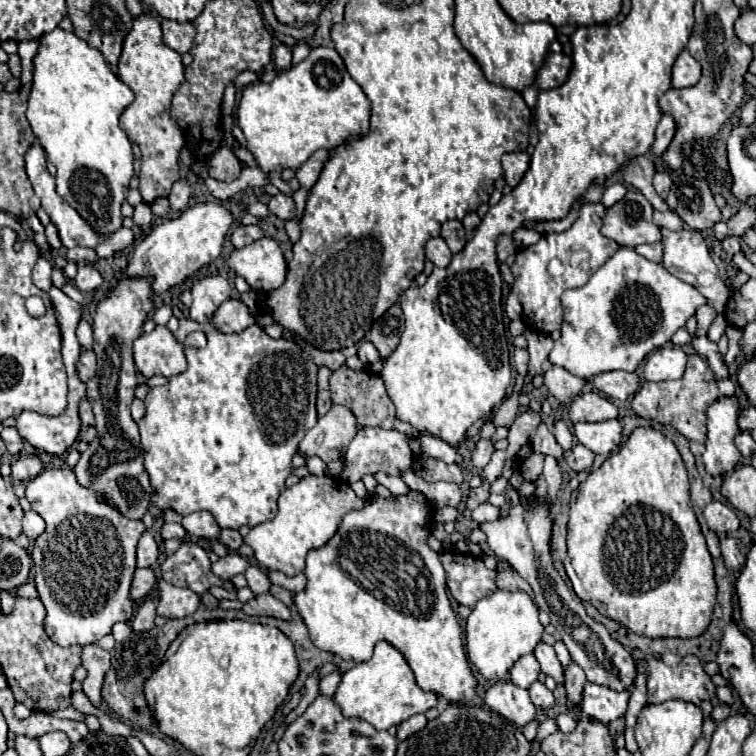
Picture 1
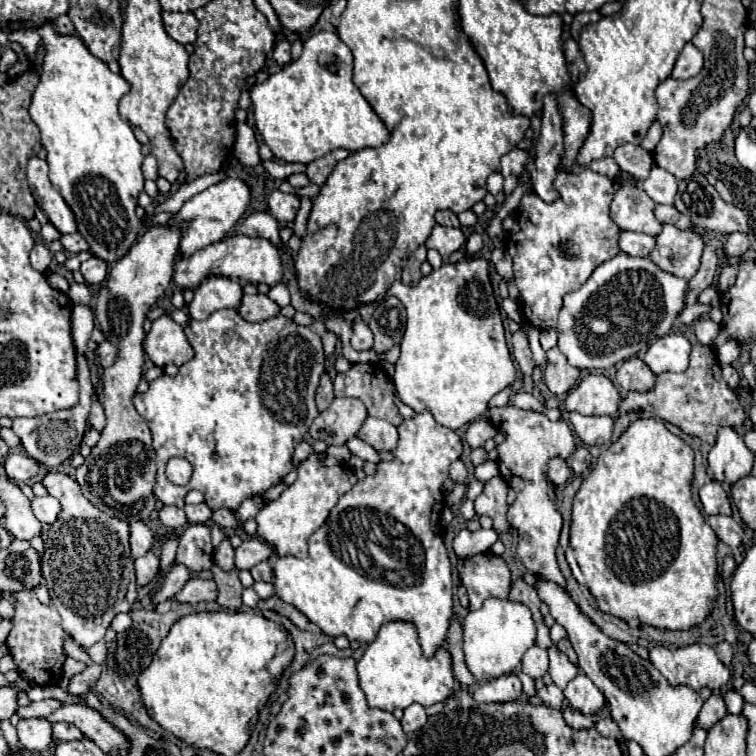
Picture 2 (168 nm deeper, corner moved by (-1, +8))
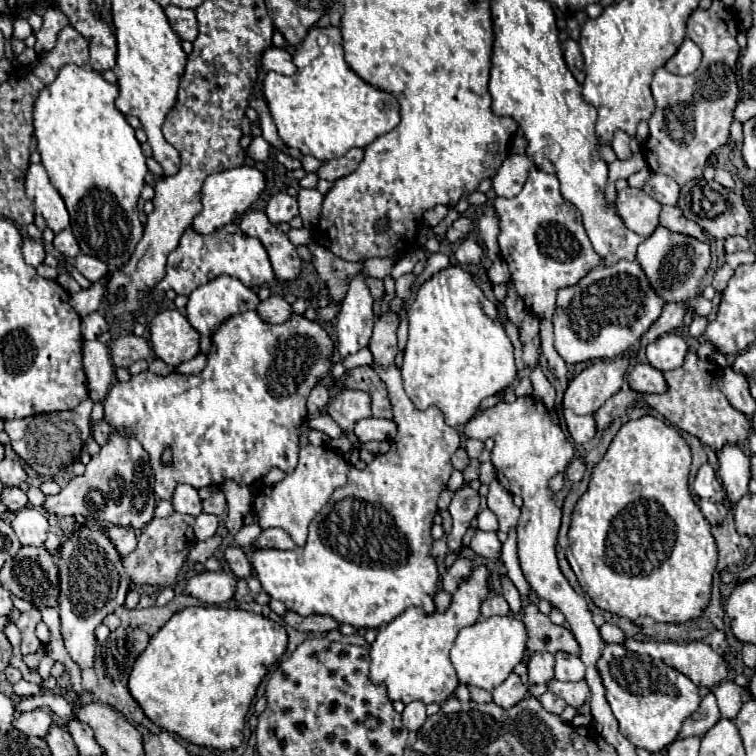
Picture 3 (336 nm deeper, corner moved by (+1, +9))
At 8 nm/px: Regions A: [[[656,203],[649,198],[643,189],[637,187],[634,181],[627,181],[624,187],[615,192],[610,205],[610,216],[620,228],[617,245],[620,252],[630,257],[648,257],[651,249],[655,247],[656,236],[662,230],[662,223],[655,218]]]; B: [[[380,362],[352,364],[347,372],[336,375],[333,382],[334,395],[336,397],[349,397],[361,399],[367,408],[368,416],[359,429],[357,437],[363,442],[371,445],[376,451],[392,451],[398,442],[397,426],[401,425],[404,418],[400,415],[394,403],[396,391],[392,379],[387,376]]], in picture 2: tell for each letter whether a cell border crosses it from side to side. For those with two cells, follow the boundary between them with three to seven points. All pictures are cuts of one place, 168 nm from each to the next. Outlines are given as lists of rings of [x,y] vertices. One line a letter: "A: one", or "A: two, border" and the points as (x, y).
A: two, border (620, 230), (645, 232), (655, 237)
B: two, border (368, 416), (383, 418), (396, 427)

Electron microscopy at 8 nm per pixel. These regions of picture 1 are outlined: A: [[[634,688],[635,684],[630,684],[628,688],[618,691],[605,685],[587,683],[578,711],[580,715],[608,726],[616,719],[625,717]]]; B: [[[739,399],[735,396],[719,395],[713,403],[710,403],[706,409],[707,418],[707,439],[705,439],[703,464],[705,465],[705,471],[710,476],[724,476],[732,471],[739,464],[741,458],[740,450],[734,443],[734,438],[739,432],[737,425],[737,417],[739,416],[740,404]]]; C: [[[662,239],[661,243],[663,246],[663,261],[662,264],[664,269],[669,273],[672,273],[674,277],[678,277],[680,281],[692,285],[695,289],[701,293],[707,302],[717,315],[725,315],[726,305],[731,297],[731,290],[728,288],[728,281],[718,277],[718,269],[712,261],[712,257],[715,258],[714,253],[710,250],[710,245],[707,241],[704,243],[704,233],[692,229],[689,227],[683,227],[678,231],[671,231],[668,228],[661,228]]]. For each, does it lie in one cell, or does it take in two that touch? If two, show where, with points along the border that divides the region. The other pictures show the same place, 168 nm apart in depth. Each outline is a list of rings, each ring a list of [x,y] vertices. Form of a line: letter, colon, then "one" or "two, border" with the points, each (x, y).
A: one
B: one
C: one

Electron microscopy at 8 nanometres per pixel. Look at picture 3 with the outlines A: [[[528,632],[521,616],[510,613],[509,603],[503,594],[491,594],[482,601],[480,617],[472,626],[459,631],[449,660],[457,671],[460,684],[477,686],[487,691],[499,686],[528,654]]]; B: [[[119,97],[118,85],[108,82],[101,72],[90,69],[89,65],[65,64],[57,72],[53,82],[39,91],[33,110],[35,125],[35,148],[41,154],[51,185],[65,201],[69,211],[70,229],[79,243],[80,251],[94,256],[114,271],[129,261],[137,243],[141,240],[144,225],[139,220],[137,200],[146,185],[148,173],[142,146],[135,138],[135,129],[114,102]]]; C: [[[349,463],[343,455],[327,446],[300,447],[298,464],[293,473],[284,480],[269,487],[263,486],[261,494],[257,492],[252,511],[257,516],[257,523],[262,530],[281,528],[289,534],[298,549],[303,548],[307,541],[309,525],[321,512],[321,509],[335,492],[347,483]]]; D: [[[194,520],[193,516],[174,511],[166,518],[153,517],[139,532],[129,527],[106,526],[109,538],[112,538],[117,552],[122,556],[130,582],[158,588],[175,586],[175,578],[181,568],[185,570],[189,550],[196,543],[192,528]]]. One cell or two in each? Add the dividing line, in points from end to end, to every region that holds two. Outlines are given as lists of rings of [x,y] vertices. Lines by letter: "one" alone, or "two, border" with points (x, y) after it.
A: two, border (509, 613), (494, 614), (480, 617)
B: one
C: one
D: two, border (138, 532), (135, 549), (122, 557)

